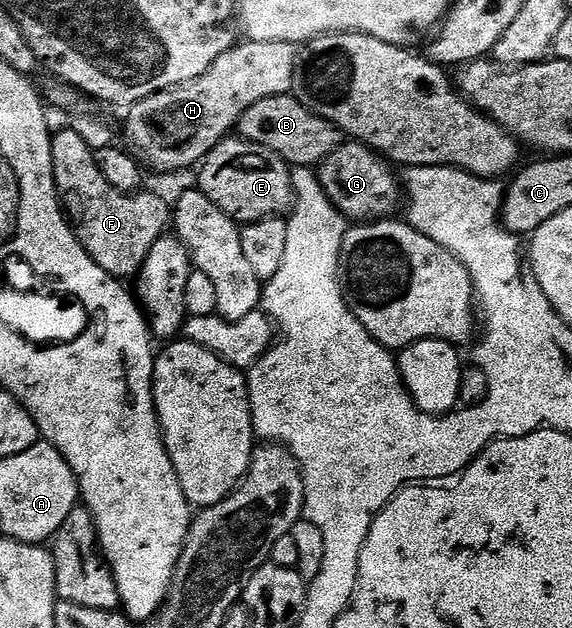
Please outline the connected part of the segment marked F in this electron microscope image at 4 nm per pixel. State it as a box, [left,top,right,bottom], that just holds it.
[50,129,172,279]

